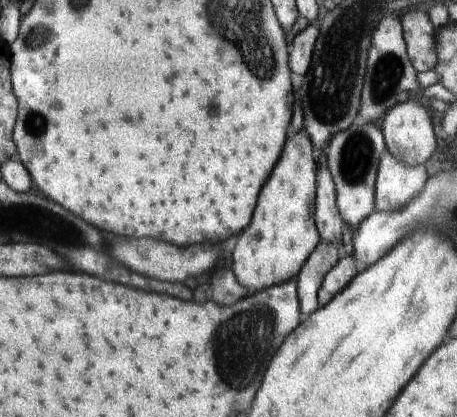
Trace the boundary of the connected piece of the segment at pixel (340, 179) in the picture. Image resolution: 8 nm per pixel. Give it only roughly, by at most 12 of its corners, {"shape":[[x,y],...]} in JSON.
{"shape":[[360,116],[333,134],[327,165],[337,207],[355,228],[375,208],[387,150]]}

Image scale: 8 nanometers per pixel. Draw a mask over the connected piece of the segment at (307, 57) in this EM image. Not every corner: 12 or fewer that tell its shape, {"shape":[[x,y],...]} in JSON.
{"shape":[[309,24],[292,40],[289,67],[305,74],[319,37],[318,24]]}

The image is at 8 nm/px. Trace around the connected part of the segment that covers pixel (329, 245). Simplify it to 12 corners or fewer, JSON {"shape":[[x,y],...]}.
{"shape":[[320,240],[296,276],[300,312],[316,310],[342,242]]}

